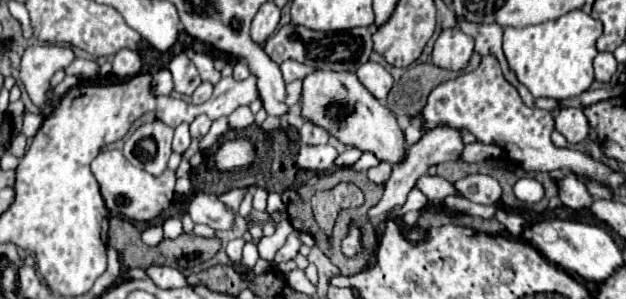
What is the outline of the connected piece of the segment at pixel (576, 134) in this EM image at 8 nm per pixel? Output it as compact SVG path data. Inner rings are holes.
M564 108L560 110L556 116L554 116L554 124L556 124L556 130L572 144L576 142L582 142L588 132L590 132L590 124L588 124L588 118L582 110L578 108Z

